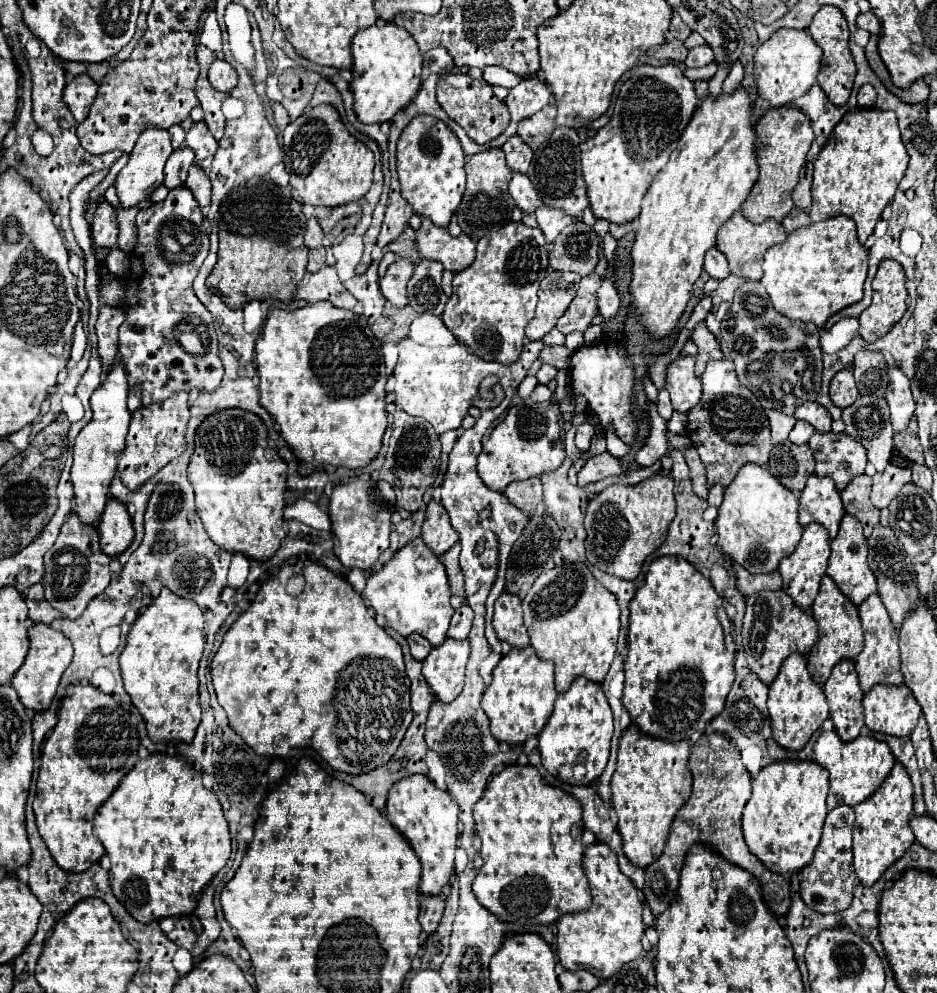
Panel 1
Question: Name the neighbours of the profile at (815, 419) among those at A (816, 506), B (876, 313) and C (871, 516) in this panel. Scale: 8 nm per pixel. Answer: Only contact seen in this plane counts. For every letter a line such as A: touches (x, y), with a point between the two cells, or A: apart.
A: apart
B: apart
C: apart

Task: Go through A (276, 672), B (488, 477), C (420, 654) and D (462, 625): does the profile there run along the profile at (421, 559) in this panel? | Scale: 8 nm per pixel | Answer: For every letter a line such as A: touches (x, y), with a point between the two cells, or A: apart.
A: touches (372, 611)
B: apart
C: touches (422, 637)
D: touches (449, 623)

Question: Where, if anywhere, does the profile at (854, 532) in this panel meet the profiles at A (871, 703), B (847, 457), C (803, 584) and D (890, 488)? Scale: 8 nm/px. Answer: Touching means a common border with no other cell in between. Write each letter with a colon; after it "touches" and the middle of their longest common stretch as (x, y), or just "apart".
A: apart
B: apart
C: touches (828, 558)
D: apart

